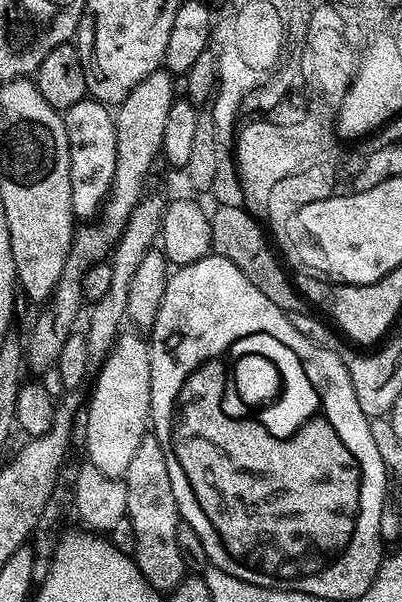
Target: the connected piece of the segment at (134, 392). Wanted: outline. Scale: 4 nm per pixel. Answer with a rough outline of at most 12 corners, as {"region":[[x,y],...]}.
{"region":[[118,336],[83,416],[88,463],[124,477],[151,428],[149,340]]}

